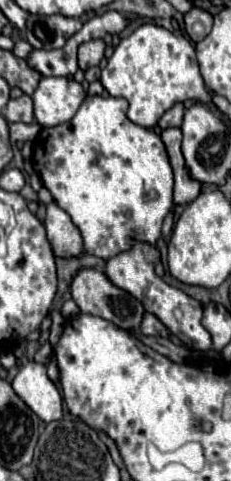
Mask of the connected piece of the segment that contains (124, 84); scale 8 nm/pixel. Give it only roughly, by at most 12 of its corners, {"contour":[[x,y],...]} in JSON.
{"contour":[[141,24],[101,72],[147,128],[185,100],[215,112],[193,42]]}

